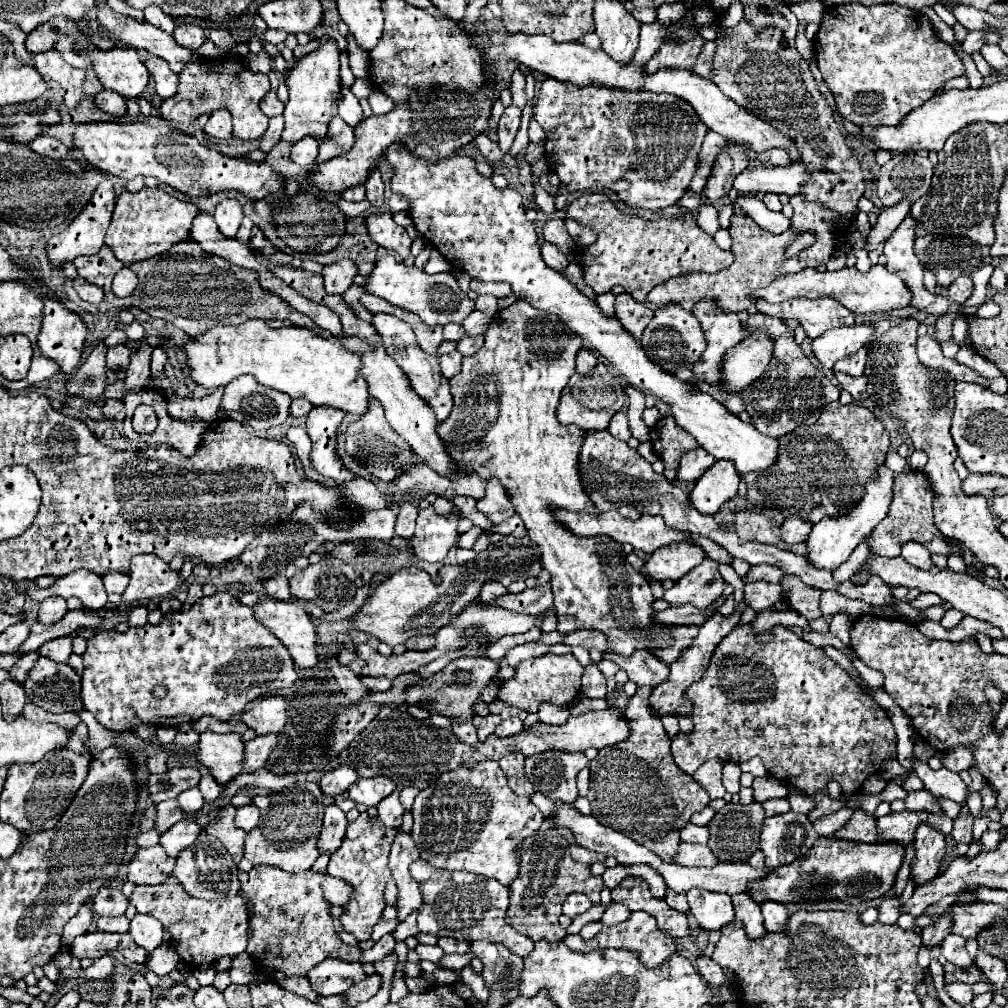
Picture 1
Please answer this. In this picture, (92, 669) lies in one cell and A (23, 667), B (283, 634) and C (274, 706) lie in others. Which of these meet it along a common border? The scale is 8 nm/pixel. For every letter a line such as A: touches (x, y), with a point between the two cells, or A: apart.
A: apart
B: touches (275, 636)
C: touches (247, 706)

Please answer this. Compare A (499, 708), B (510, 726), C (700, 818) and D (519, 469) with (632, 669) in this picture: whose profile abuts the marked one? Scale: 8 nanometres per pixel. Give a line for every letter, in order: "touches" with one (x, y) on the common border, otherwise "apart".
A: apart
B: apart
C: apart
D: touches (640, 649)

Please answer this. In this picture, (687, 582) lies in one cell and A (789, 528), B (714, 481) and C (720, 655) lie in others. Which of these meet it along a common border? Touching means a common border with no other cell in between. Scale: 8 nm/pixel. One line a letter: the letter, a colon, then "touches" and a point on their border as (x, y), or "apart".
A: apart
B: apart
C: apart

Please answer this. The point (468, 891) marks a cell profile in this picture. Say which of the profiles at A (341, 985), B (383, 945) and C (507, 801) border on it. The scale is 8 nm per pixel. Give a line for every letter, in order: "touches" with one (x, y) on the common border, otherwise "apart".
A: apart
B: apart
C: touches (464, 871)

